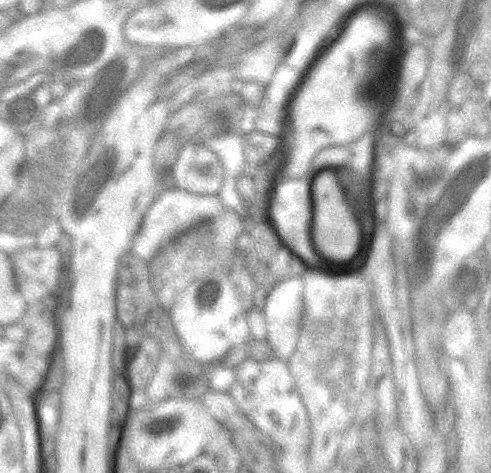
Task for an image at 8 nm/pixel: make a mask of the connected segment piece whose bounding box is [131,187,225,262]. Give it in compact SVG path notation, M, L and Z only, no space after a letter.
M178 187L159 194L150 205L131 251L146 262L150 262L174 238L187 229L214 219L225 207L216 194L194 194Z

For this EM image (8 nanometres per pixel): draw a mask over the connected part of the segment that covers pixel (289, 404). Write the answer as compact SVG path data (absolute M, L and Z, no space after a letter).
M250 358L245 359L235 368L235 380L229 394L244 415L267 435L278 449L310 447L312 433L308 413L286 361L278 358L267 362L258 362Z

